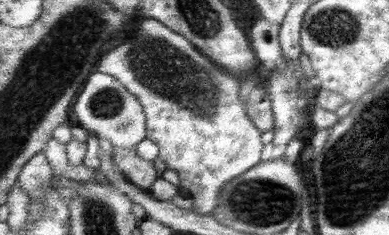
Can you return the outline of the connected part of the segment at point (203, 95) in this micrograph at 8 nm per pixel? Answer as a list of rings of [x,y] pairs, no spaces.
[[[146,18],[146,20],[141,20],[137,31],[127,31],[127,36],[127,41],[121,44],[119,49],[115,49],[115,51],[111,51],[111,53],[103,56],[103,61],[100,62],[98,71],[118,78],[131,93],[134,93],[143,102],[148,115],[148,138],[153,139],[153,141],[156,141],[161,146],[162,152],[160,157],[167,161],[169,169],[175,169],[178,175],[182,177],[180,188],[184,196],[193,200],[194,212],[197,215],[211,215],[219,208],[223,191],[225,191],[227,185],[230,185],[239,176],[244,177],[247,172],[250,172],[251,169],[257,167],[263,161],[263,149],[265,149],[266,144],[264,141],[265,132],[259,129],[259,126],[253,124],[252,117],[248,113],[248,109],[245,108],[246,102],[241,100],[243,76],[227,73],[218,63],[213,63],[211,58],[204,54],[190,38],[185,37],[182,33],[177,33],[170,26],[157,19]]]

